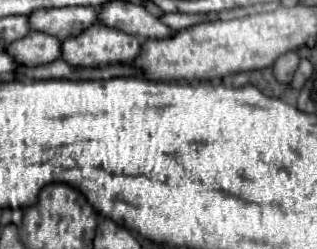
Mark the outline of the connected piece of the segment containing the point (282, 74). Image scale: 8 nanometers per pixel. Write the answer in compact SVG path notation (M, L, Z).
M287 52L287 54L279 56L275 60L275 64L273 64L273 74L275 74L277 82L289 84L293 74L295 74L295 70L297 70L297 66L299 66L299 56L295 52Z

